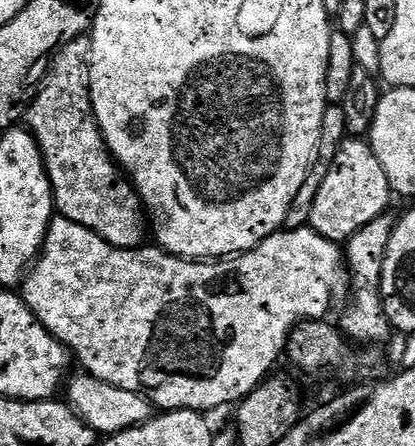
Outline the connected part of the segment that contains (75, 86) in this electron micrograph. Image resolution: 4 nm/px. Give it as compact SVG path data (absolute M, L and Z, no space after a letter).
M79 38L53 57L48 79L35 95L25 123L38 139L57 211L69 220L91 228L112 246L141 248L148 240L148 216L138 189L116 163L108 140L106 144L94 121L94 108L90 105L92 88L84 75L88 49L89 41Z

